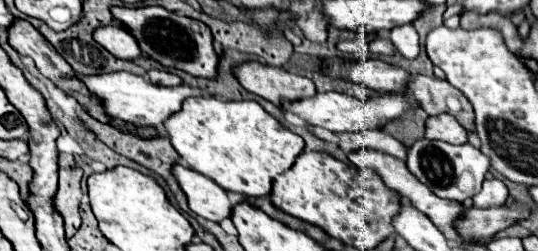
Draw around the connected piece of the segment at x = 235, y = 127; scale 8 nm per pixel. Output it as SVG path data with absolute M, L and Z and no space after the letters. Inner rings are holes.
M188 97L182 109L164 121L172 147L194 171L210 177L222 189L248 197L268 195L272 179L292 167L304 139L284 129L256 101L222 101L216 97Z

